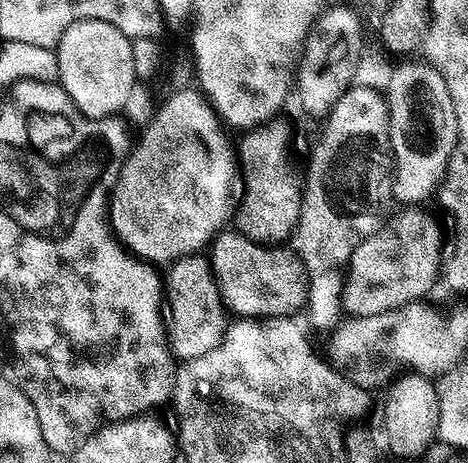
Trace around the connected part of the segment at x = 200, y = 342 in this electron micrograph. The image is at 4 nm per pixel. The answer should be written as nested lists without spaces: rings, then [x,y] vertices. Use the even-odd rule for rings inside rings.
[[[190,255],[181,257],[168,266],[169,274],[163,277],[163,301],[167,306],[167,336],[169,338],[169,350],[178,362],[199,359],[199,355],[207,355],[214,347],[219,347],[227,328],[227,310],[225,300],[221,298],[221,292],[217,286],[217,280],[213,274],[213,266],[209,264],[209,258],[205,255]]]

